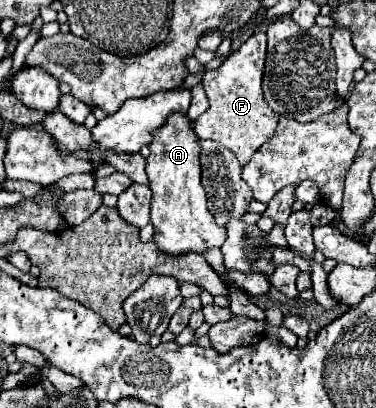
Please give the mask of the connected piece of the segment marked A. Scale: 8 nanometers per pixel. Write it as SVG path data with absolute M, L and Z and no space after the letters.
M169 114L165 126L153 134L149 150L151 154L147 156L147 176L153 192L151 222L155 226L153 242L157 248L171 256L187 252L203 254L213 246L219 248L225 242L225 228L215 222L207 208L199 166L201 146L187 114Z

